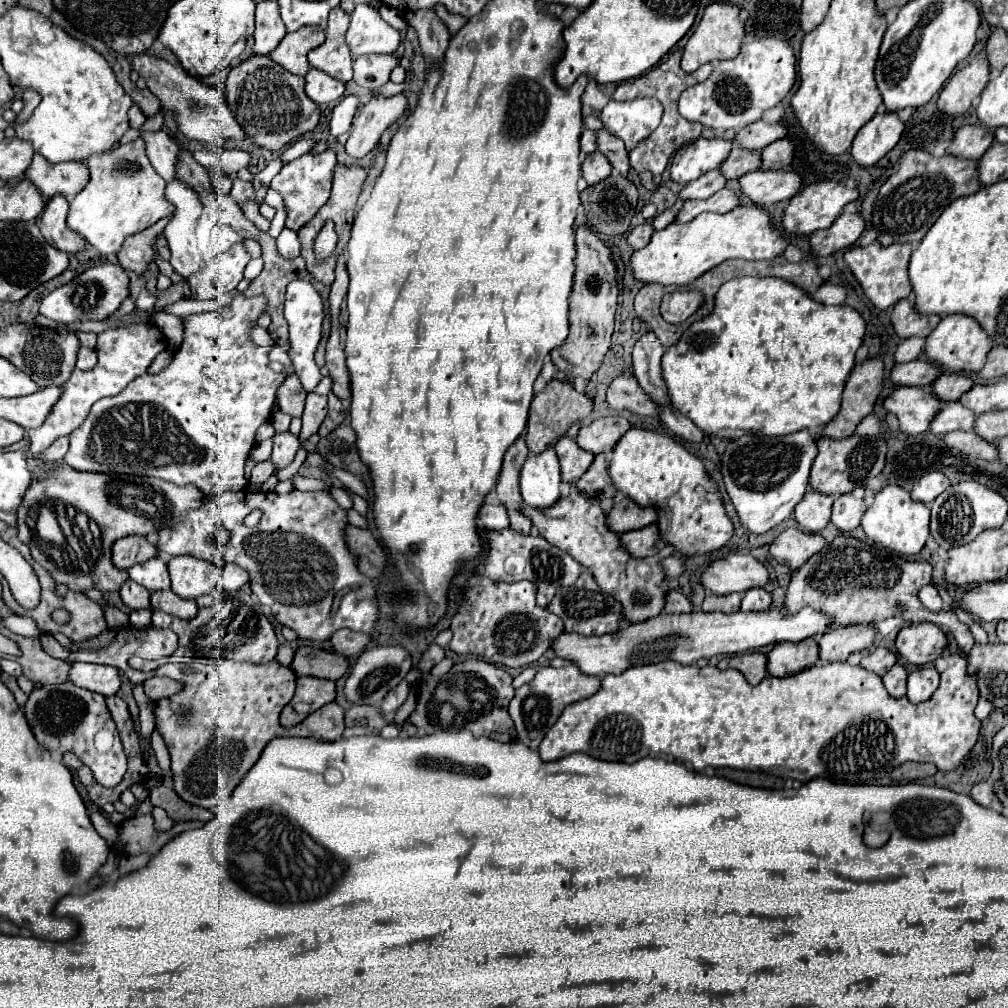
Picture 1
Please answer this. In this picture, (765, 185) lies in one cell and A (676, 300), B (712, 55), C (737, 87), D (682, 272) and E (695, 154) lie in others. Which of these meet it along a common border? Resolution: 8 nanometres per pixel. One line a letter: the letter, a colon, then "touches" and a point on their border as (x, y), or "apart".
A: apart
B: apart
C: apart
D: touches (758, 206)
E: apart

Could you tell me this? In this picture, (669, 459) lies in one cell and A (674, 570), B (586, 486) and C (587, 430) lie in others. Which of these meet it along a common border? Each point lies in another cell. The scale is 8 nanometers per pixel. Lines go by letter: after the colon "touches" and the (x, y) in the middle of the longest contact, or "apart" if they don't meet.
A: touches (681, 555)
B: touches (608, 473)
C: touches (617, 440)

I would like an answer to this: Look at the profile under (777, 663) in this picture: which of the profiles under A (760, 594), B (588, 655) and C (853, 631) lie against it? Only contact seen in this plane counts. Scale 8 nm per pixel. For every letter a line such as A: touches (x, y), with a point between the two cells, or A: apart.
A: apart
B: touches (791, 641)
C: touches (819, 652)

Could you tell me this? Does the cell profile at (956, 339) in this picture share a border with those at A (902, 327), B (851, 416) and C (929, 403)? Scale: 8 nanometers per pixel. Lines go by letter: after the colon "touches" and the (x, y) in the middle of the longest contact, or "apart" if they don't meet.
A: touches (934, 327)
B: apart
C: apart

